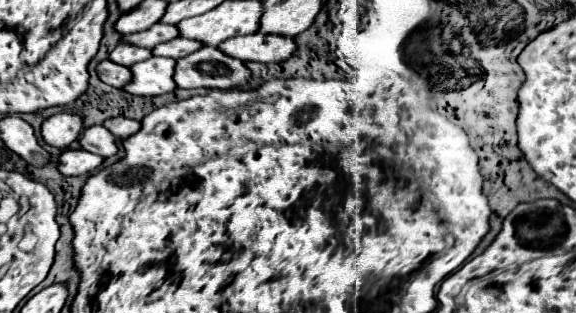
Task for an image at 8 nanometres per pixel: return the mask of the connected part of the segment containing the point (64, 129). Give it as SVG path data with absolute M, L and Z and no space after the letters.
M53 114L41 126L41 136L49 146L55 148L69 148L71 142L79 138L83 130L83 116L79 114Z

